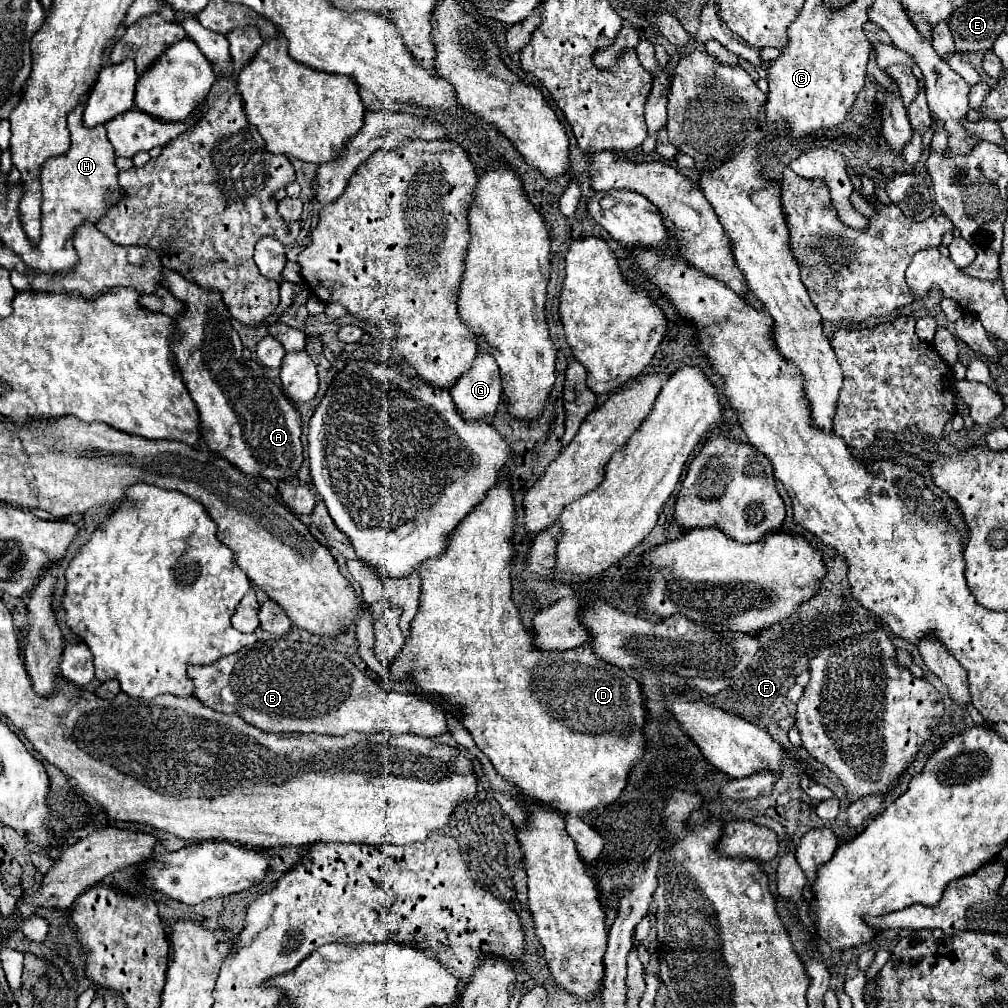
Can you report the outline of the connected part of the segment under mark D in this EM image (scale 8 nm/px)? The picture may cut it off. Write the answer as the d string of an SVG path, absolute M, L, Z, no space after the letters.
M501 478L499 484L495 488L491 488L483 500L483 504L479 504L471 514L467 514L463 518L463 522L457 526L457 530L453 532L453 536L449 538L447 550L445 554L441 554L439 558L431 558L427 562L421 564L419 568L419 576L421 576L421 606L417 616L411 622L411 636L407 638L397 662L391 666L391 672L397 680L405 680L411 678L413 684L417 684L423 692L427 694L437 694L441 696L445 702L449 702L453 708L459 710L461 714L461 724L471 732L477 748L489 758L489 762L493 764L493 768L509 782L513 782L515 786L519 786L529 798L535 798L539 802L549 804L551 808L559 810L559 812L587 812L593 810L597 806L605 806L615 802L623 788L627 786L627 774L631 772L631 768L641 762L643 758L643 748L645 748L645 734L643 734L643 726L645 726L645 708L643 708L643 694L639 688L639 682L629 676L623 668L617 668L605 660L601 660L599 656L595 656L595 652L591 650L591 646L579 646L573 650L539 650L533 644L533 634L529 630L525 630L525 626L519 620L519 612L511 600L511 558L513 558L513 522L515 522L515 506L513 506L513 492L509 488L509 480Z

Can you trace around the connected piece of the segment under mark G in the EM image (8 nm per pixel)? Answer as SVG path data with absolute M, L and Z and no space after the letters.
M479 352L475 364L451 388L459 416L467 422L493 418L501 402L501 376L495 360Z

